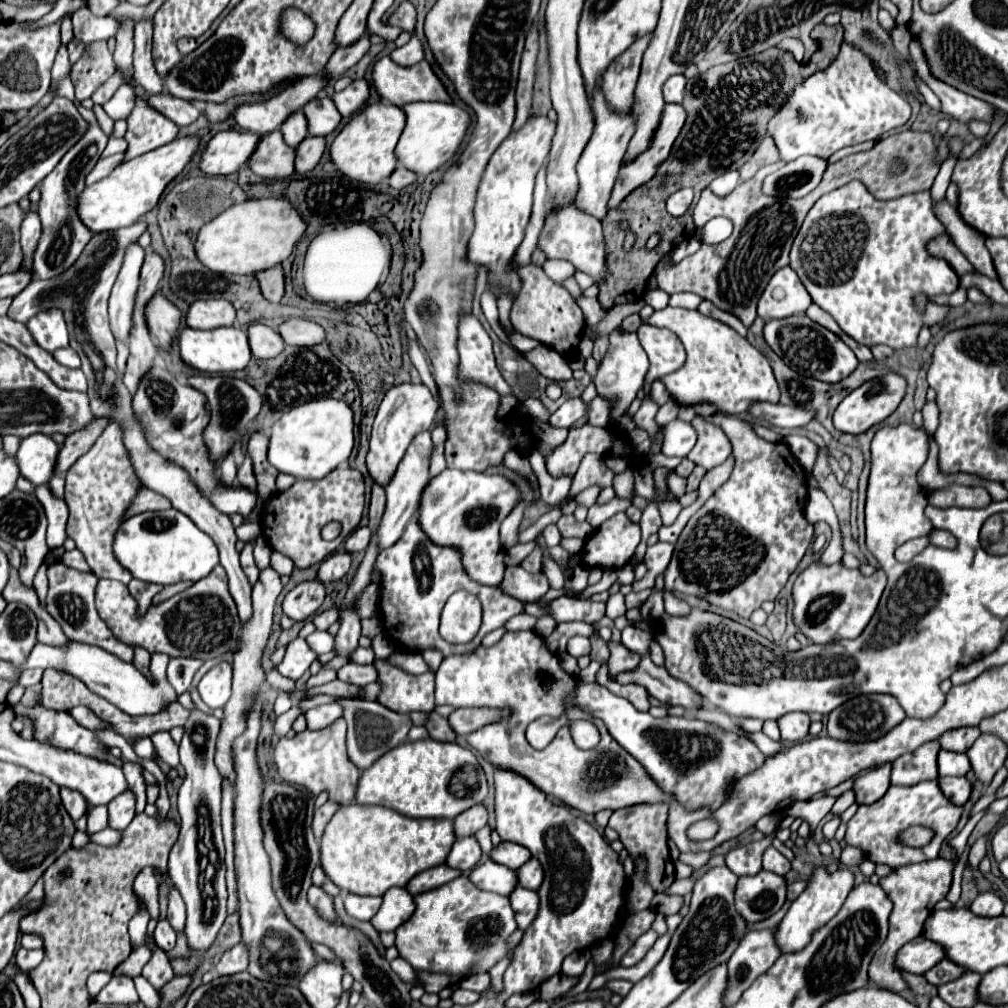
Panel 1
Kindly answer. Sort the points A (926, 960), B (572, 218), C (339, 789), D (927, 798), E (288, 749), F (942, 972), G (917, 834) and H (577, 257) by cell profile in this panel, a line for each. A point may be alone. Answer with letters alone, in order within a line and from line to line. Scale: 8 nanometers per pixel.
A
B H
C E
D
F
G

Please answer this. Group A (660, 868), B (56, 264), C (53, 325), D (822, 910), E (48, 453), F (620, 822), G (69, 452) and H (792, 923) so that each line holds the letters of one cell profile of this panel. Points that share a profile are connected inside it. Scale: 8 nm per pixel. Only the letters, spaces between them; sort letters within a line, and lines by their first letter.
A F
B
C
D H
E
G

